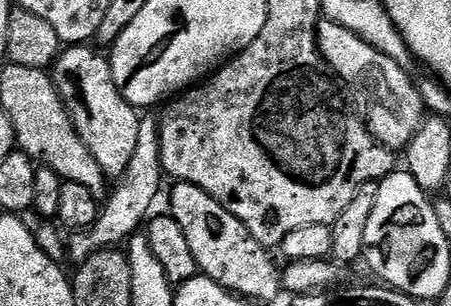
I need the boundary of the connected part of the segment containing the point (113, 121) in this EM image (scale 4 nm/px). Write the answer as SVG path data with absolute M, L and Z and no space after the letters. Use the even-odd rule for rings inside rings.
M70 45L59 55L52 68L52 78L62 94L62 100L66 102L66 109L70 112L70 120L74 122L74 128L80 133L80 137L96 157L96 161L102 166L102 171L107 177L121 177L126 174L128 165L132 161L132 155L136 153L136 141L140 138L142 119L139 108L132 106L122 96L122 91L114 83L114 70L110 68L110 60L105 54L93 51L90 45Z

